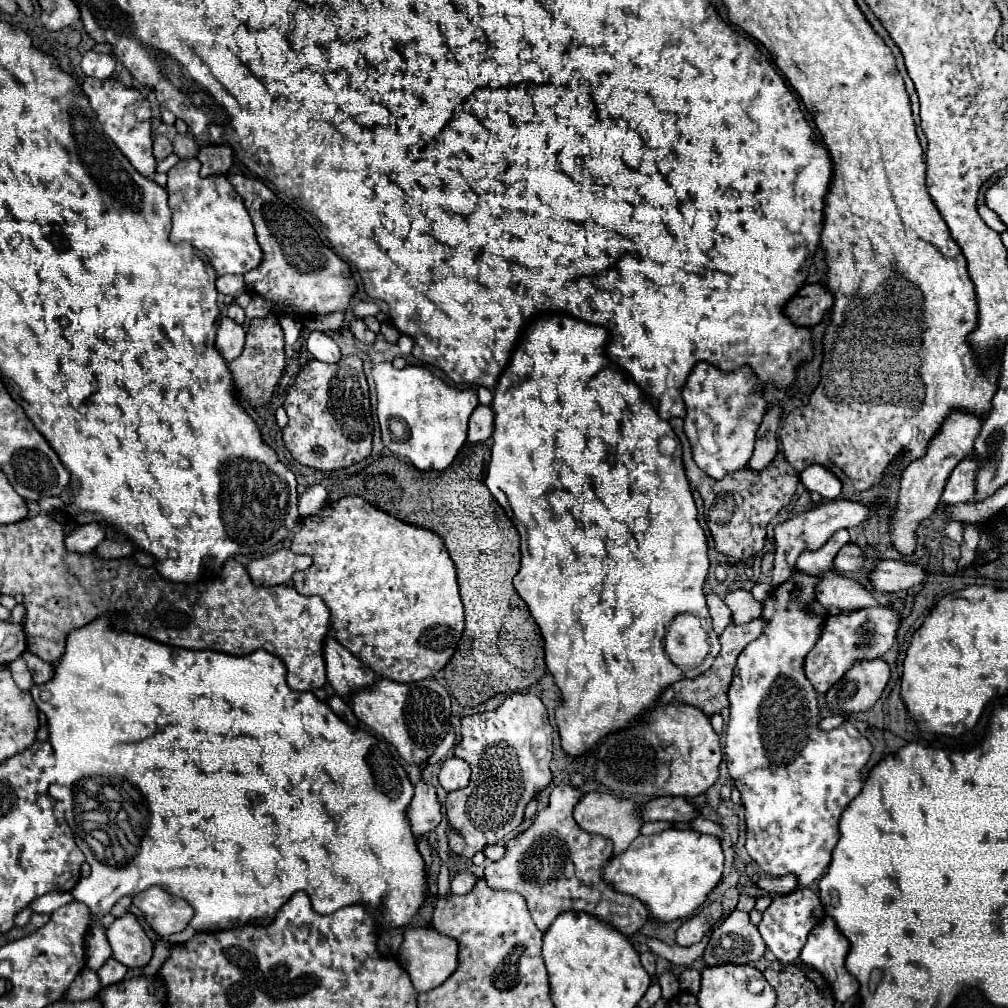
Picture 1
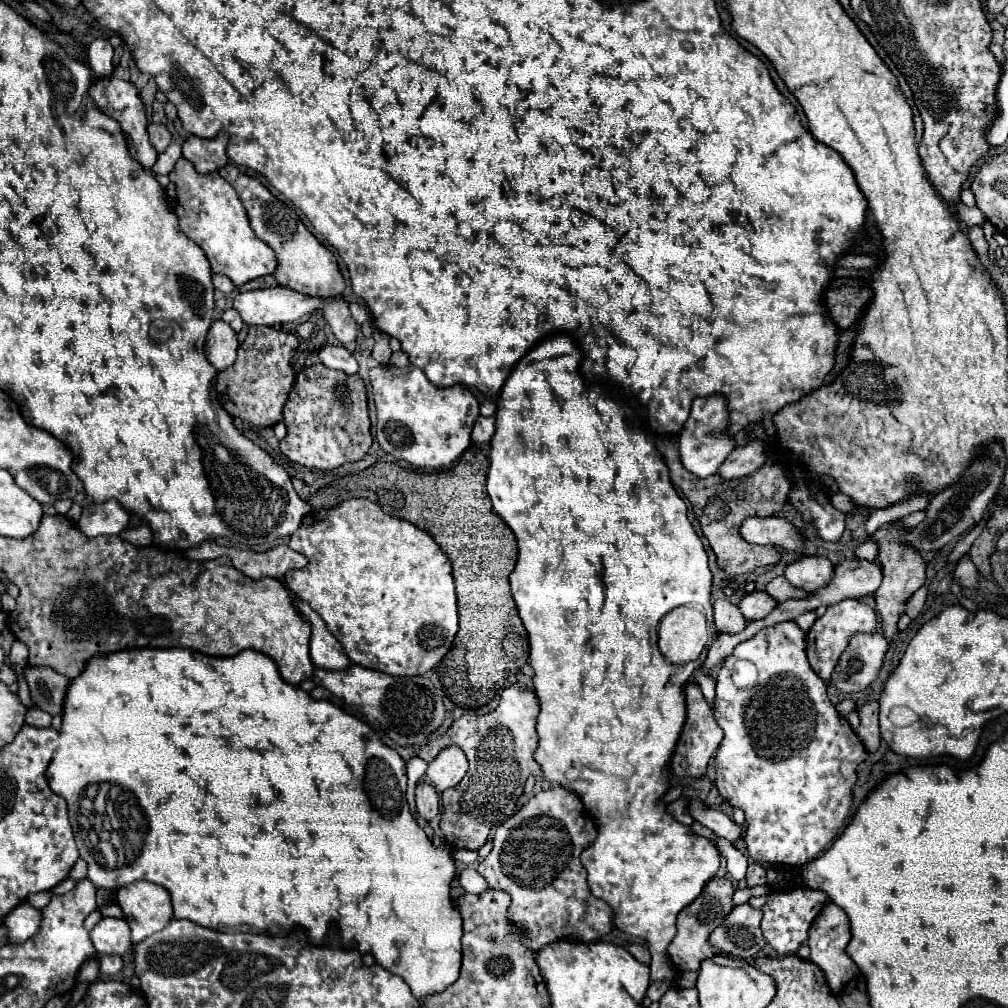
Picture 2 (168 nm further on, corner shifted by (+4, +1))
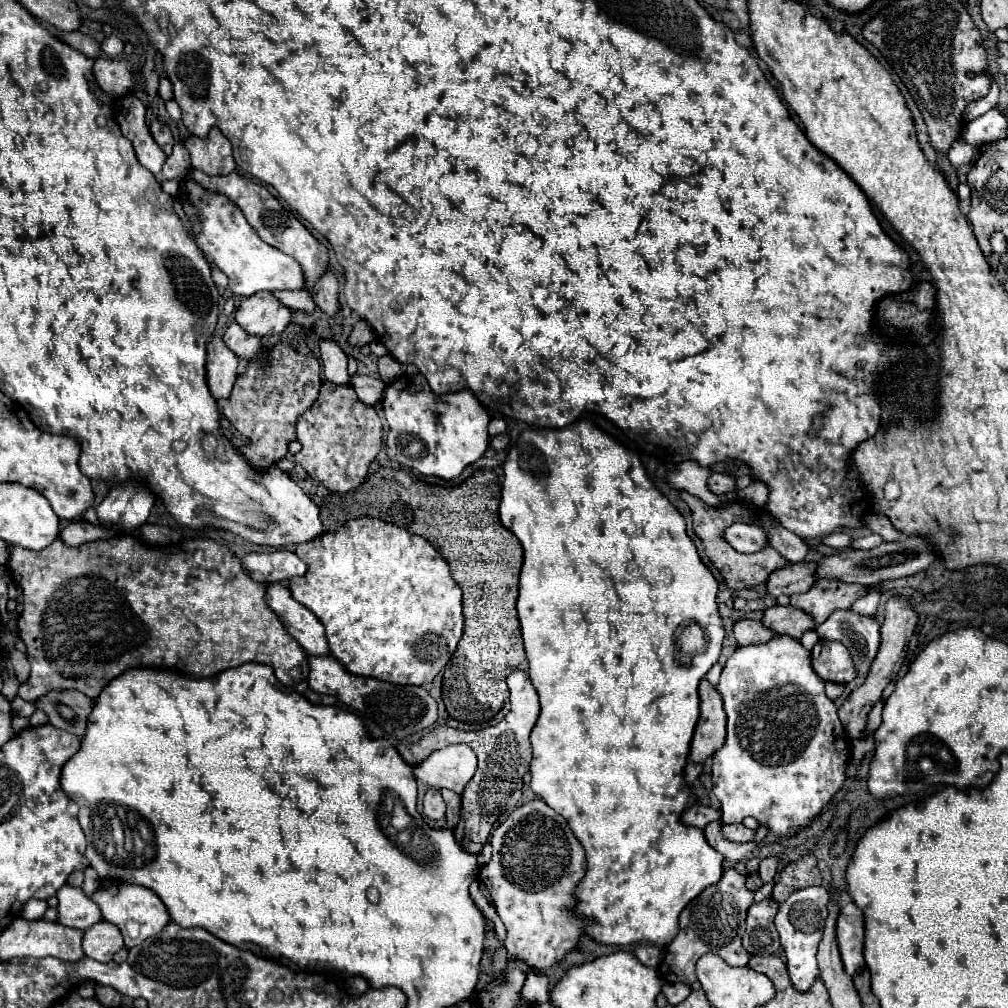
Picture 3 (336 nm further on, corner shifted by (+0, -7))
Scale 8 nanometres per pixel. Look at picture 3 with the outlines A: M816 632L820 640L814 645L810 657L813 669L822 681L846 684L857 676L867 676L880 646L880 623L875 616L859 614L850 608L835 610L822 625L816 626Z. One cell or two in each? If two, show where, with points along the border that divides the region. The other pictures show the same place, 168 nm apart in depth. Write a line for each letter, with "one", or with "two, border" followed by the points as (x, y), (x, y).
A: two, border (820, 639), (840, 641), (848, 649), (858, 675)

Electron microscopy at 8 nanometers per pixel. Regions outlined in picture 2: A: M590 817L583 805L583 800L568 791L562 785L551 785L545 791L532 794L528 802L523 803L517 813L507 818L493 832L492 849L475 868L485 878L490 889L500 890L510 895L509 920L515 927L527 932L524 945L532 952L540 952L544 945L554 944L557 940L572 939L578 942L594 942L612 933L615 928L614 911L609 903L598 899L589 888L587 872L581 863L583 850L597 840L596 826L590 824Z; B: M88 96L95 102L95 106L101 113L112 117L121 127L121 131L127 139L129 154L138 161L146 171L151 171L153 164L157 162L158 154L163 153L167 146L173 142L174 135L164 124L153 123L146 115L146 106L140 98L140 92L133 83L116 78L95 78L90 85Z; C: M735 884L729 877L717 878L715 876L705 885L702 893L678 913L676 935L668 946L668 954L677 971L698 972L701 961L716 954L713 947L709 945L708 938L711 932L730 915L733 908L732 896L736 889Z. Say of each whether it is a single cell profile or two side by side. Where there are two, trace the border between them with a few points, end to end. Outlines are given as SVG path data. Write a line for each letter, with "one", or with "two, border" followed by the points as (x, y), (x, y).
A: one
B: two, border (149, 120), (146, 126), (149, 142), (158, 153)
C: one

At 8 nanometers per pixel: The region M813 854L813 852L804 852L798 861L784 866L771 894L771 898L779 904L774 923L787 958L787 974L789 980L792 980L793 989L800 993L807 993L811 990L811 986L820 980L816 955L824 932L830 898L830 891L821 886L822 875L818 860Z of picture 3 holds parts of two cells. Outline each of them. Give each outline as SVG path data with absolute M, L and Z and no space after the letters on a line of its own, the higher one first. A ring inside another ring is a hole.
M804 852L798 861L784 866L779 880L775 886L771 898L777 904L783 903L793 892L805 887L821 886L822 875L818 867L818 860L813 852Z
M822 886L805 887L793 892L786 901L779 904L775 916L775 928L779 932L782 950L787 958L787 974L792 980L793 989L807 993L811 986L820 980L820 969L816 955L825 927L825 918L828 915L827 904L830 891Z

